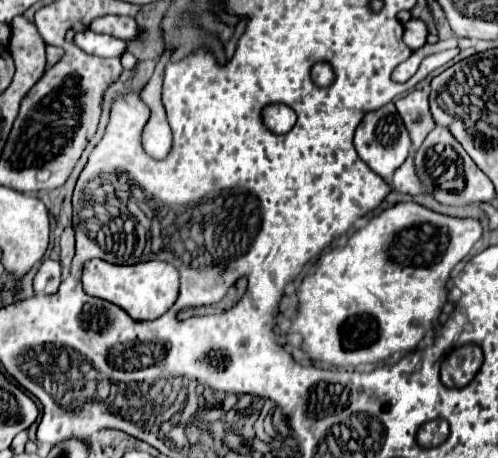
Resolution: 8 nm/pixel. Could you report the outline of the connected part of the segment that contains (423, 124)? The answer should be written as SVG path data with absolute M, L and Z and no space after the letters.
M412 91L406 97L396 101L396 109L410 131L412 145L418 149L424 137L436 127L430 109L428 109L428 93L426 91Z

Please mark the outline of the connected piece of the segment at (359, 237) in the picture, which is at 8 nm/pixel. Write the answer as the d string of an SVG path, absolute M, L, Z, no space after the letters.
M402 201L396 203L394 207L388 207L384 211L380 211L378 215L374 215L364 227L356 229L344 247L332 247L330 251L322 253L316 261L316 269L312 275L306 275L300 283L300 287L296 289L298 295L298 309L296 309L296 317L292 319L290 331L288 333L300 333L302 335L302 351L312 359L312 361L324 361L328 365L336 365L336 367L346 367L346 365L360 365L360 363L380 363L384 359L388 359L394 353L404 353L404 351L414 351L416 345L420 343L420 339L432 331L434 321L440 315L440 307L446 303L446 283L448 283L448 273L450 269L454 269L472 249L472 245L480 239L482 235L482 225L476 219L456 219L456 217L448 217L448 215L440 215L434 213L414 201Z

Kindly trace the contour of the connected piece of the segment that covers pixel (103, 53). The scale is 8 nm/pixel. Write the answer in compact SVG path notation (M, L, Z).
M90 29L76 35L76 45L82 51L90 55L100 55L100 57L120 57L126 51L124 41L116 37L108 37L108 35L96 35Z

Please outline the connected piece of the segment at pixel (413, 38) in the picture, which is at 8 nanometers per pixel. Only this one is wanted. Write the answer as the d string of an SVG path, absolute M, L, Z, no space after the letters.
M410 19L406 25L404 25L403 41L412 50L417 50L426 44L426 38L428 36L428 25L422 21L422 19Z

